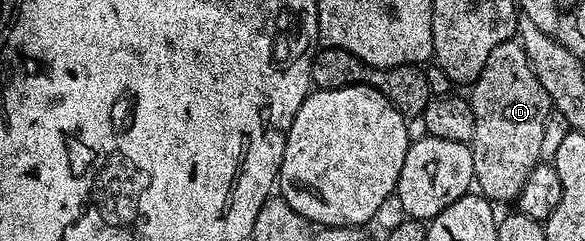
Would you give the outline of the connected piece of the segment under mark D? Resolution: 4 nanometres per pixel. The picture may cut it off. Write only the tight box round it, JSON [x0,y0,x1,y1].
[468,40,551,203]

